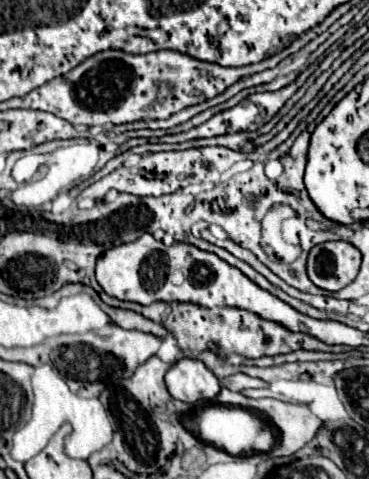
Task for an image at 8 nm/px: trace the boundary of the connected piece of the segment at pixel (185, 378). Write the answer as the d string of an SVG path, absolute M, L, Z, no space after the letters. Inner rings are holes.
M180 358L174 362L164 380L168 392L186 404L214 400L214 396L220 392L218 378L204 366L204 362L196 358Z

